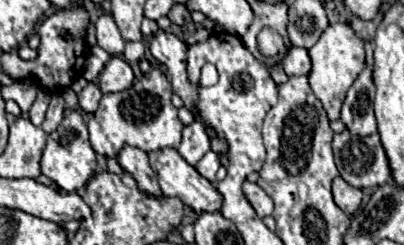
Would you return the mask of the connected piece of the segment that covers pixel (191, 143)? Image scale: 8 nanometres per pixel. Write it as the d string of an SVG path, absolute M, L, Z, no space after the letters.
M192 121L182 129L182 143L178 147L178 153L190 163L196 165L208 151L210 151L210 139L206 135L206 129L198 123Z

